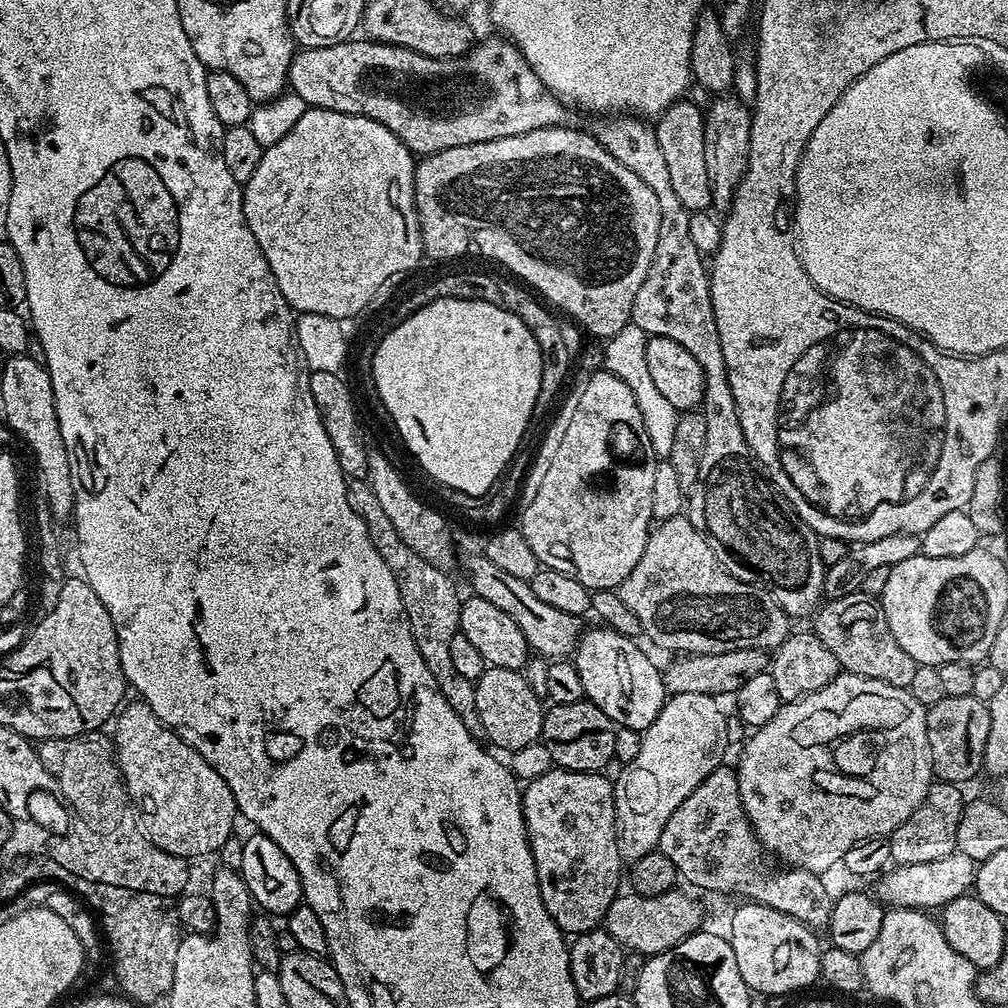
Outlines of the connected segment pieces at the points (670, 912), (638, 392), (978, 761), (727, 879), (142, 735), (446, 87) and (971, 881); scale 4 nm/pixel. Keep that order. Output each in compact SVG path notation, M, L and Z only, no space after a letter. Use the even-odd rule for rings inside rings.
M673 890L657 896L617 895L616 901L606 914L603 927L628 952L640 952L645 956L657 956L660 952L678 946L687 936L701 931L704 912L692 896L681 890Z
M629 323L618 334L607 337L604 348L603 367L614 373L634 394L634 402L638 402L638 410L642 410L642 422L646 426L646 434L650 434L650 446L656 451L657 457L667 458L670 454L670 446L674 446L674 426L678 415L676 408L666 402L666 397L654 387L654 381L650 378L650 369L646 366L646 342L648 337L638 326Z
M944 696L942 702L927 705L926 734L930 742L932 775L937 781L957 786L963 780L981 775L986 754L986 738L990 738L990 710L976 696Z
M721 766L713 770L698 790L670 814L658 850L674 862L683 883L685 880L704 892L733 892L744 896L740 898L745 901L770 906L813 930L829 927L834 896L820 881L823 879L801 868L764 861L766 853L742 806L735 767Z
M139 698L133 701L125 703L115 717L114 751L128 795L143 813L147 835L172 856L193 858L219 853L222 842L234 835L232 827L238 821L230 786L194 746L171 732L148 704Z
M496 34L481 44L480 41L473 43L472 49L464 55L445 60L367 38L344 40L334 46L300 48L290 62L288 88L304 99L307 107L325 108L382 122L390 134L397 136L420 158L459 144L510 138L530 130L554 128L565 123L566 108L560 97L545 88L538 74L534 74L520 49L511 40Z
M952 853L933 862L903 864L891 867L879 877L877 899L887 907L942 909L950 901L965 896L975 885L977 865L968 855Z

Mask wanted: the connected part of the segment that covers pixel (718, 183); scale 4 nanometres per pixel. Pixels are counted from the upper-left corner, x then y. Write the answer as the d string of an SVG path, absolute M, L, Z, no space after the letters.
M720 94L715 97L712 105L707 105L704 118L706 130L706 170L710 173L712 183L711 207L717 208L720 214L727 213L732 206L732 199L736 193L736 187L742 182L742 178L748 169L748 155L750 154L750 126L752 125L752 108L741 97L735 94Z

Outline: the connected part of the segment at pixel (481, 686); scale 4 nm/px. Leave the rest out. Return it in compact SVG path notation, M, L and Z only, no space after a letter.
M488 666L474 683L478 718L489 745L497 744L498 747L505 748L505 753L511 754L522 746L530 746L540 740L546 708L545 705L540 705L543 704L542 697L530 690L530 682L523 671Z

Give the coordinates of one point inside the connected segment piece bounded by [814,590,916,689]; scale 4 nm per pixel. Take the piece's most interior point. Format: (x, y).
(854, 628)

